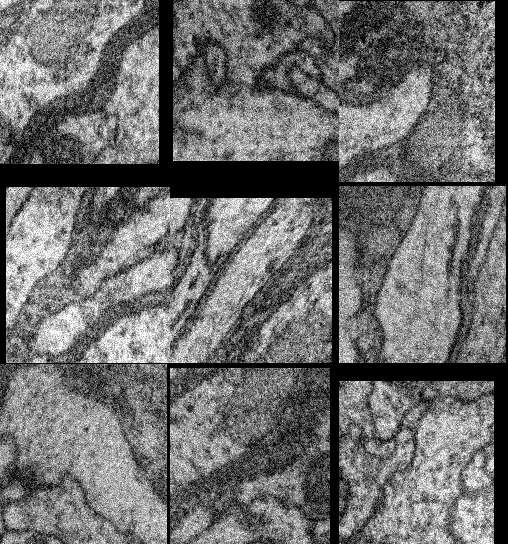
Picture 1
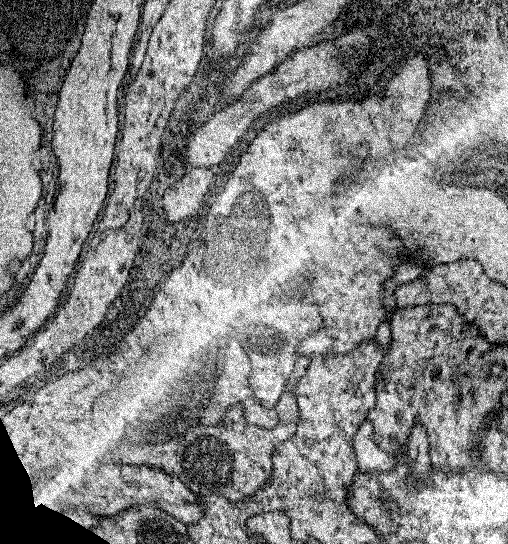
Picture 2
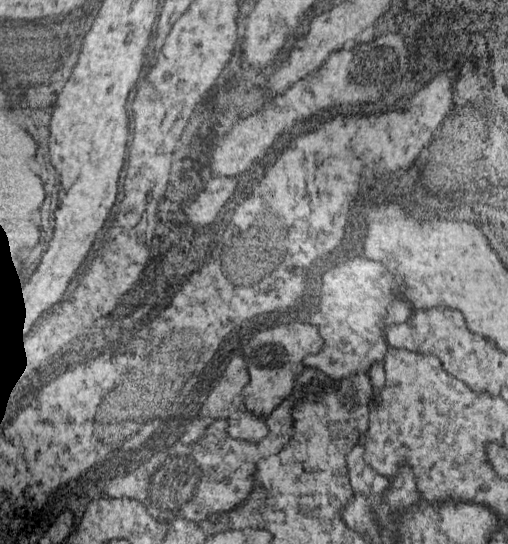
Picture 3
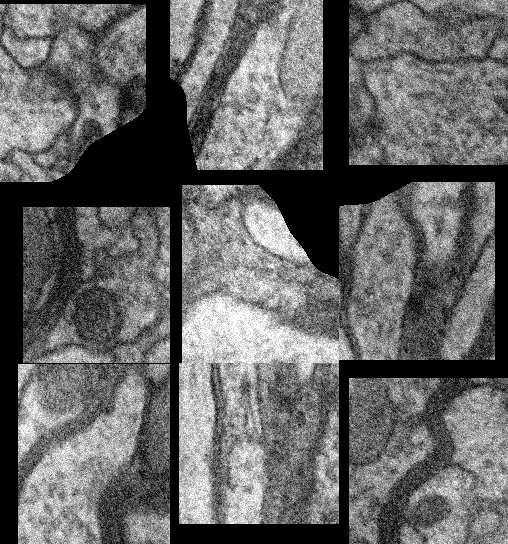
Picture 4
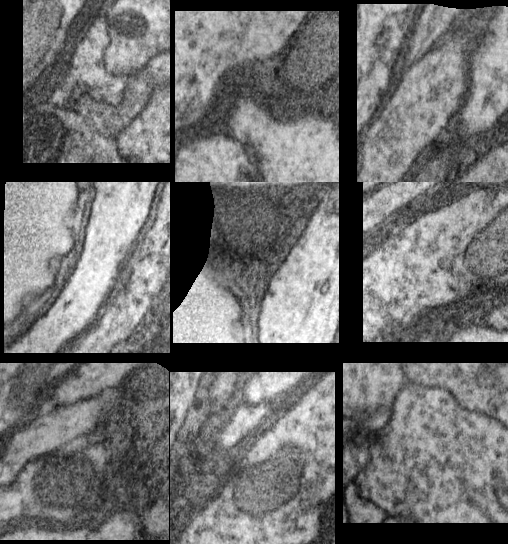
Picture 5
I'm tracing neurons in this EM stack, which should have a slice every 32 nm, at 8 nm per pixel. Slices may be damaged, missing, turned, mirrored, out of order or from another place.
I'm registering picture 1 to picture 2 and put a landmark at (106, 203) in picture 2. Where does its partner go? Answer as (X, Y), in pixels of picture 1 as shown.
(274, 204)

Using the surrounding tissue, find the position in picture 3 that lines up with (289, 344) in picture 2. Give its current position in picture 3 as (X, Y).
(291, 359)

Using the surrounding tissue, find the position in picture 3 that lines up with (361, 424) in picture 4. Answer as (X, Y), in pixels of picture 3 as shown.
(249, 251)

